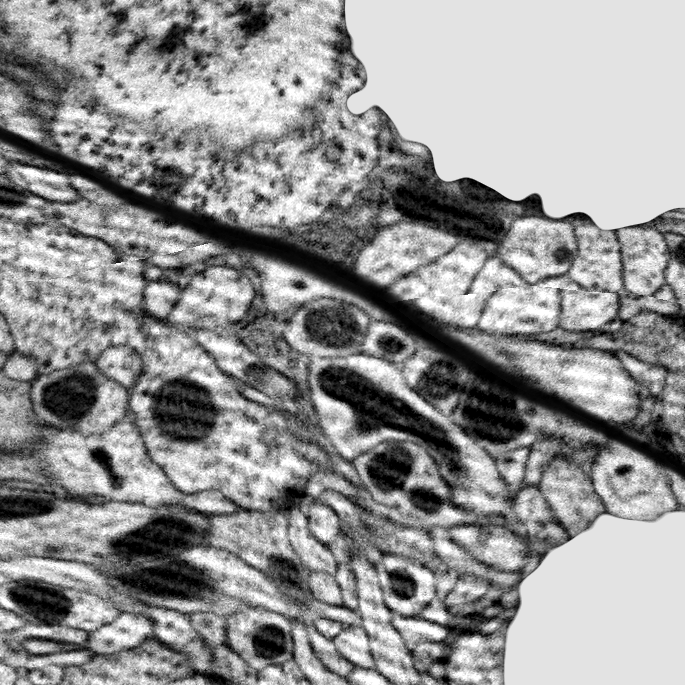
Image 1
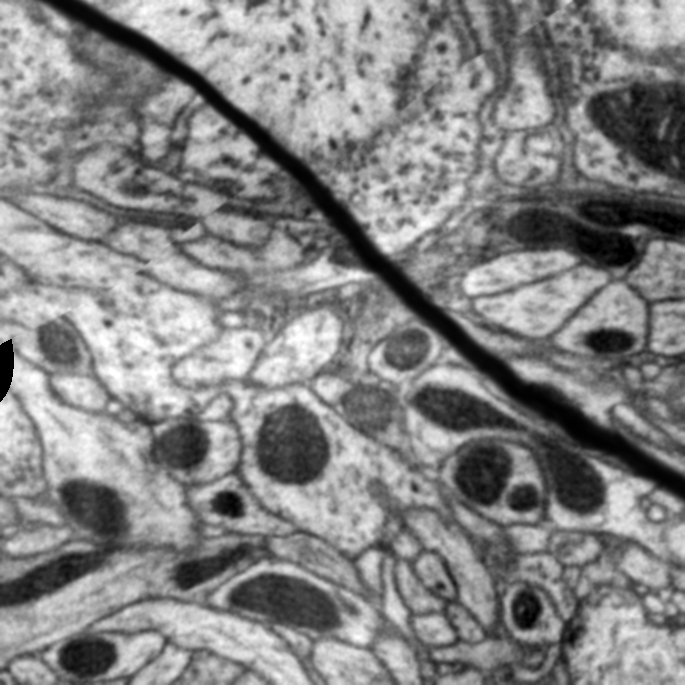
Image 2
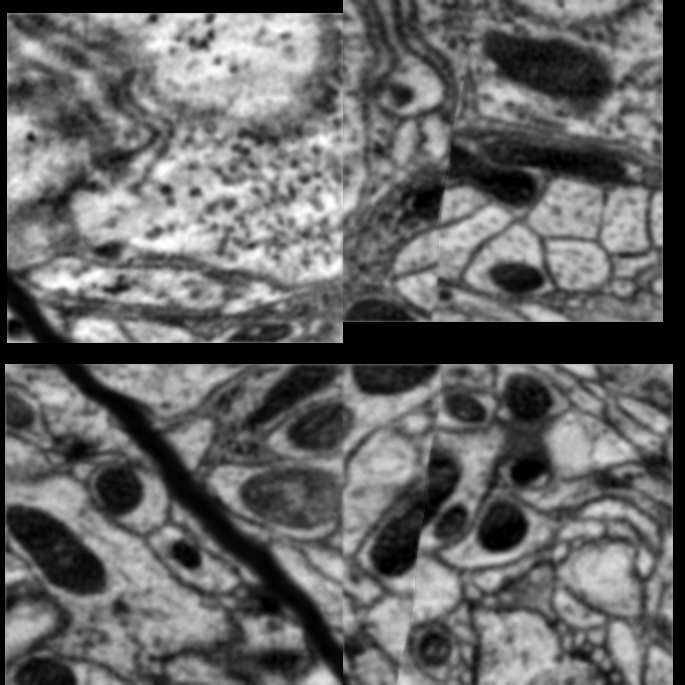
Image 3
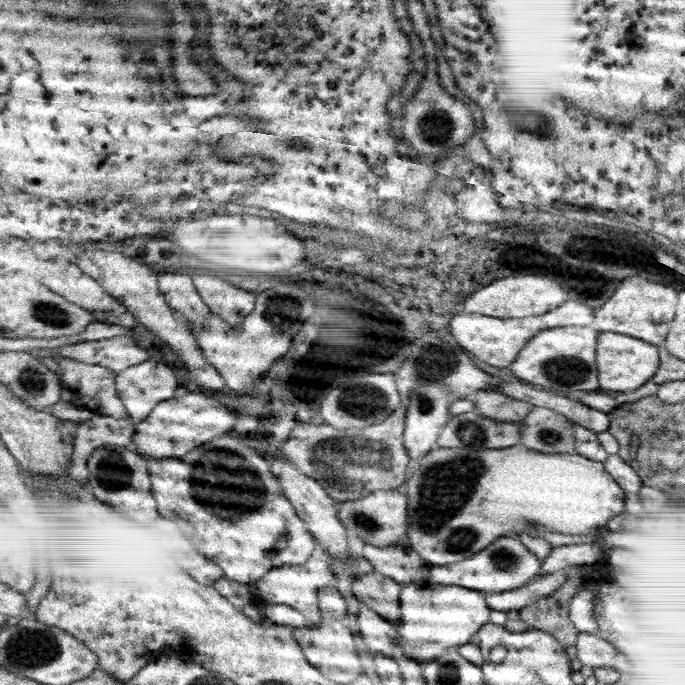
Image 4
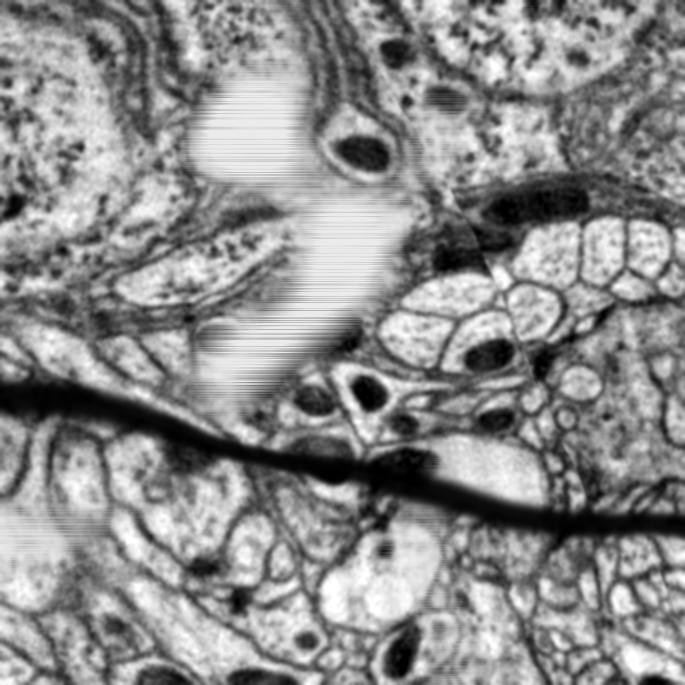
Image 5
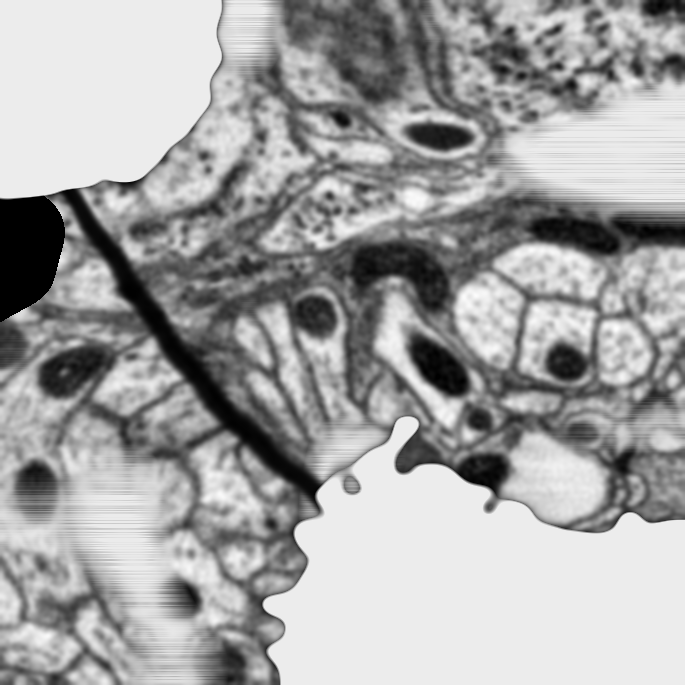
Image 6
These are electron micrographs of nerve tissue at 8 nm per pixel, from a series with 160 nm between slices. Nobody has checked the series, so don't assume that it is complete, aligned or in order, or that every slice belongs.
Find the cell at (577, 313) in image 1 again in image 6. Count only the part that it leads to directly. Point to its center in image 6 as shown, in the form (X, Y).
(623, 355)

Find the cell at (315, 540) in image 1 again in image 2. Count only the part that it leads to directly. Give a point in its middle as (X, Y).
(418, 598)

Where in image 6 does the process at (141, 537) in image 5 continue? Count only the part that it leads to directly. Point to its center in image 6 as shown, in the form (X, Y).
(246, 559)

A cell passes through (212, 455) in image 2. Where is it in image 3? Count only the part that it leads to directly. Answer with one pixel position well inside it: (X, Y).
(142, 501)

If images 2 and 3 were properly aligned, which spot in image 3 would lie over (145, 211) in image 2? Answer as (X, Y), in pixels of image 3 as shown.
(72, 289)

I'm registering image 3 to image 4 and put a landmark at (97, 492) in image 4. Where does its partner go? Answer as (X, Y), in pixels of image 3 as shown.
(99, 528)

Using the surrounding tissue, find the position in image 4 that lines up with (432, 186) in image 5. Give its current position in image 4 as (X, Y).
(472, 169)

